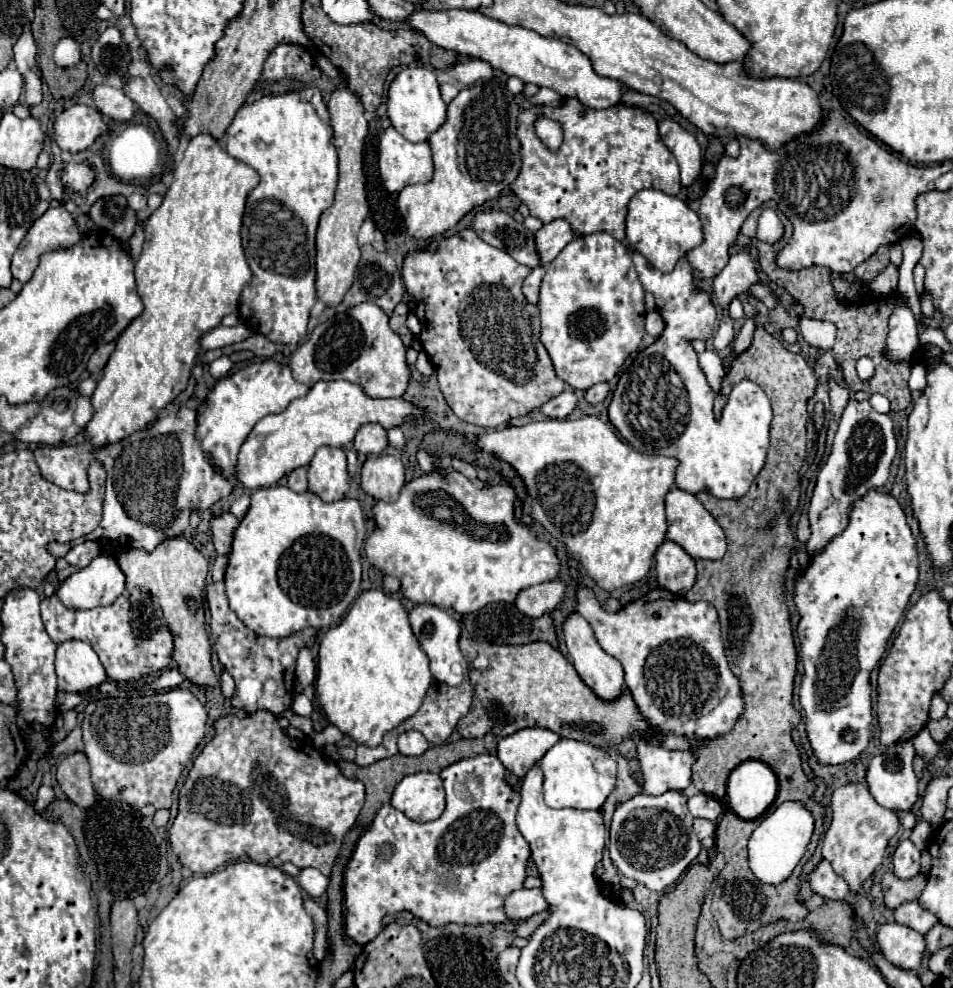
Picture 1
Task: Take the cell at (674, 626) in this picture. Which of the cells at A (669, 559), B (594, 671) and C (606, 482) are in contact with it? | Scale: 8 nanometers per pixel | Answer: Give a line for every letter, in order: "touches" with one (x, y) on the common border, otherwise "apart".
A: touches (671, 591)
B: touches (601, 646)
C: touches (578, 562)

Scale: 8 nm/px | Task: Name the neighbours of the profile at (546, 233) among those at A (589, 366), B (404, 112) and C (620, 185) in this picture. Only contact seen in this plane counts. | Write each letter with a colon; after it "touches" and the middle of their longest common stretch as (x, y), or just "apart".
A: touches (560, 250)
B: apart
C: touches (565, 220)

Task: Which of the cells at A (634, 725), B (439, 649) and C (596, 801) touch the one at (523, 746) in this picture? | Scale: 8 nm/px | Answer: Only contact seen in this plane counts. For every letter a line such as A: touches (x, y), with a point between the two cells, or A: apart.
A: touches (531, 727)
B: apart
C: touches (547, 750)

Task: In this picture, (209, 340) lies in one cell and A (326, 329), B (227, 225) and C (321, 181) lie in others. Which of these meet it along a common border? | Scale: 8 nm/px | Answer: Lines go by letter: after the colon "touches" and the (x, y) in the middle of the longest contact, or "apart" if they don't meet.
A: apart
B: touches (204, 334)
C: touches (248, 325)

